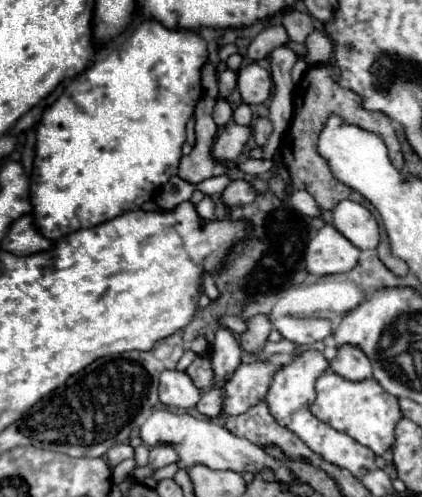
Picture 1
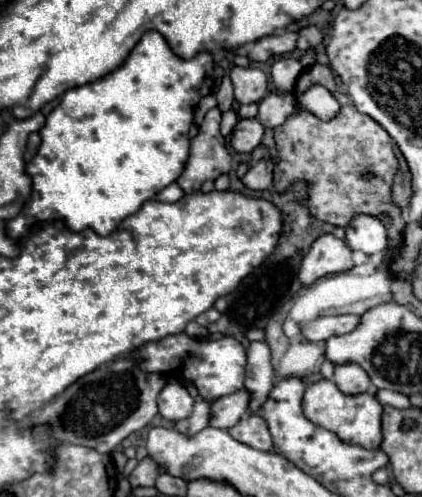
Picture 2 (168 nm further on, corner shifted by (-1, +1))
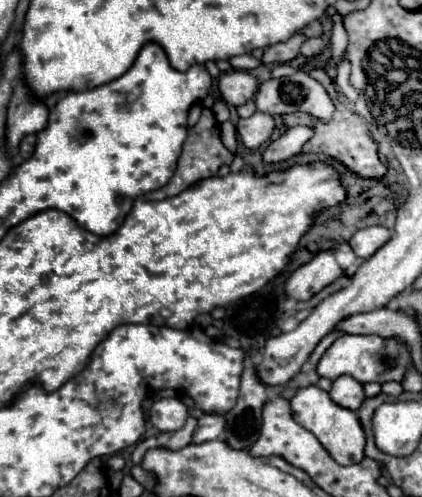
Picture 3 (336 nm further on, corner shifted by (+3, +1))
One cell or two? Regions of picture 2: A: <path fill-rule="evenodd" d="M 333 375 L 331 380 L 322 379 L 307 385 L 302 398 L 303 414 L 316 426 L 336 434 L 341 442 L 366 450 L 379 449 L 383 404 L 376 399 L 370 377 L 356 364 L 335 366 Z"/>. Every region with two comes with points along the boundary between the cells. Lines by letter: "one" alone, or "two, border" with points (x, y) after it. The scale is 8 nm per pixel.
A: two, border (333, 379), (333, 383), (348, 395), (372, 390)

